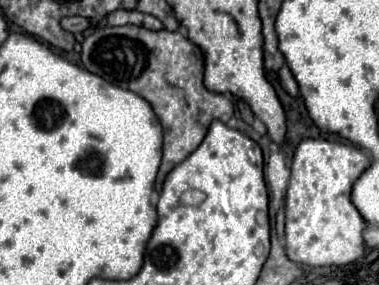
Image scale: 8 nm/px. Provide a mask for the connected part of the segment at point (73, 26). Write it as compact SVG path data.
M69 16L69 18L61 20L61 28L67 30L67 32L71 32L71 34L83 32L87 26L89 26L89 20L85 20L81 16Z

